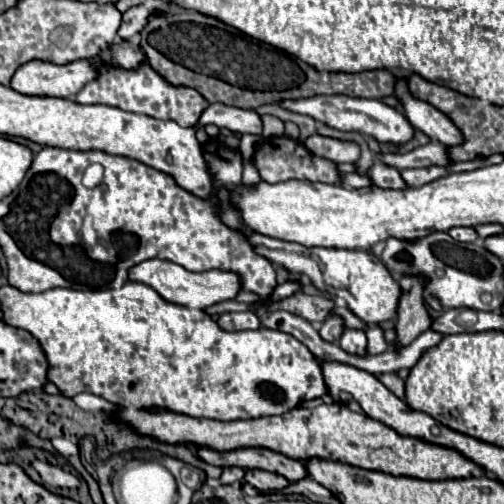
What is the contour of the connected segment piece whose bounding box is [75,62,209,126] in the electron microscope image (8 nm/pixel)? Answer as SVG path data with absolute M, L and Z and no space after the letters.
M141 64L139 70L125 72L119 68L103 68L97 80L91 80L77 96L79 104L107 104L127 112L137 112L145 116L153 116L157 120L175 120L181 126L195 126L201 108L207 108L207 100L193 88L173 88L165 84L157 72L149 68L149 64Z

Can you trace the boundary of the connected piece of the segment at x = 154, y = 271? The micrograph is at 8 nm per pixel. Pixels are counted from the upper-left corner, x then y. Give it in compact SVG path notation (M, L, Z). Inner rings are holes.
M151 258L145 262L139 262L129 270L129 280L133 282L143 282L151 286L157 294L161 294L167 302L189 306L189 308L199 308L205 310L213 304L225 302L235 298L241 292L241 276L231 270L207 270L207 272L189 272L183 266L161 260L161 258Z

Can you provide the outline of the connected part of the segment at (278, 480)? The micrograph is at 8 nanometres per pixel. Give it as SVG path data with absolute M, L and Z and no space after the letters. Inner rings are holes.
M247 470L245 472L245 480L255 486L257 490L263 492L273 492L273 490L283 490L285 486L289 486L289 480L285 480L279 474L273 472L265 472L265 470Z

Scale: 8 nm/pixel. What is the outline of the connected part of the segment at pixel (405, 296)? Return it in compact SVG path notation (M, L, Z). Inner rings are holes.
M403 276L401 300L399 300L399 320L397 320L397 346L413 342L419 334L431 328L433 318L425 306L423 290L427 284L425 276Z

